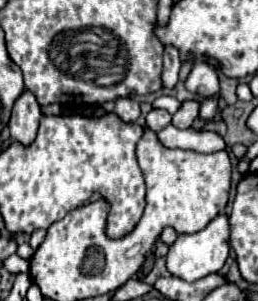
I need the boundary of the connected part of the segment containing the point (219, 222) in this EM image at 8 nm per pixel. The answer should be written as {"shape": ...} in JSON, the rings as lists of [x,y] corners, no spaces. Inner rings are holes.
{"shape":[[[221,213],[203,231],[197,231],[191,235],[179,235],[167,253],[167,269],[171,271],[171,275],[183,281],[197,281],[205,275],[217,273],[225,265],[229,255],[229,229],[231,229],[229,217]]]}

